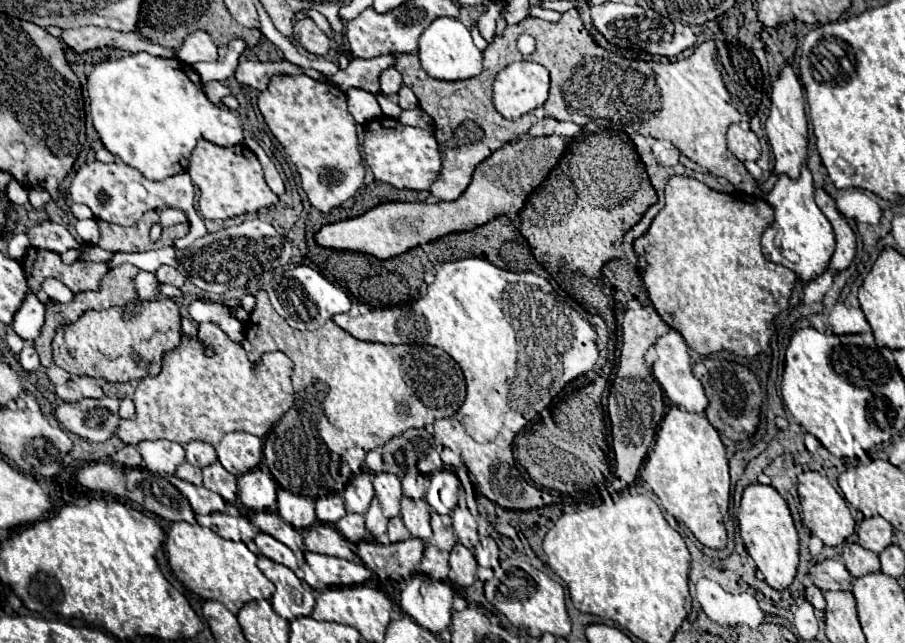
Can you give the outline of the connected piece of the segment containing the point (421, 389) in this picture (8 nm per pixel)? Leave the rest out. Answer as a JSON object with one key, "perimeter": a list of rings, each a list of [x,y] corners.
{"perimeter":[[[256,292],[256,308],[250,314],[250,322],[246,326],[244,348],[248,359],[256,364],[266,352],[284,352],[294,362],[292,384],[296,392],[296,404],[292,410],[282,416],[282,420],[274,426],[274,430],[266,436],[264,442],[264,458],[268,470],[276,478],[276,482],[294,494],[320,498],[320,496],[342,496],[344,480],[340,476],[340,458],[342,466],[346,466],[346,480],[358,474],[363,468],[364,458],[370,450],[384,446],[392,440],[392,436],[400,436],[410,428],[424,428],[438,418],[450,418],[458,412],[466,398],[466,380],[458,362],[448,356],[444,350],[434,346],[386,346],[374,342],[362,342],[344,332],[334,320],[328,320],[324,326],[312,332],[302,332],[290,328],[288,322],[272,308],[266,292]]]}

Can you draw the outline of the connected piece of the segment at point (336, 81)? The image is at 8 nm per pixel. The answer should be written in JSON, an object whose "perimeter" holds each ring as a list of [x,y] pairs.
{"perimeter":[[[376,56],[370,60],[362,58],[352,58],[346,70],[338,70],[336,76],[330,80],[336,88],[348,90],[348,88],[362,88],[372,94],[382,94],[380,92],[380,74],[392,66],[394,56]]]}

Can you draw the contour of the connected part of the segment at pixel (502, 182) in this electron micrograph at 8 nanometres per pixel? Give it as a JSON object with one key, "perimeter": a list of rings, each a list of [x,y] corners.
{"perimeter":[[[554,134],[508,142],[502,148],[498,148],[492,156],[488,156],[484,162],[478,164],[470,186],[458,200],[434,202],[434,204],[428,202],[378,204],[358,218],[322,226],[322,230],[316,234],[316,242],[324,248],[354,250],[354,252],[372,254],[380,260],[388,260],[404,254],[410,248],[432,242],[440,236],[474,230],[500,214],[506,214],[508,218],[516,218],[526,198],[548,178],[548,174],[562,160],[564,152],[570,148],[570,144],[572,140],[568,136],[554,136]]]}

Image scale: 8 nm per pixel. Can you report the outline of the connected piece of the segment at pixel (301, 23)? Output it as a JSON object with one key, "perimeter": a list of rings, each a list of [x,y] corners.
{"perimeter":[[[302,18],[294,24],[294,34],[292,38],[310,54],[316,56],[326,56],[328,48],[330,48],[330,40],[328,36],[314,24],[312,18]]]}

